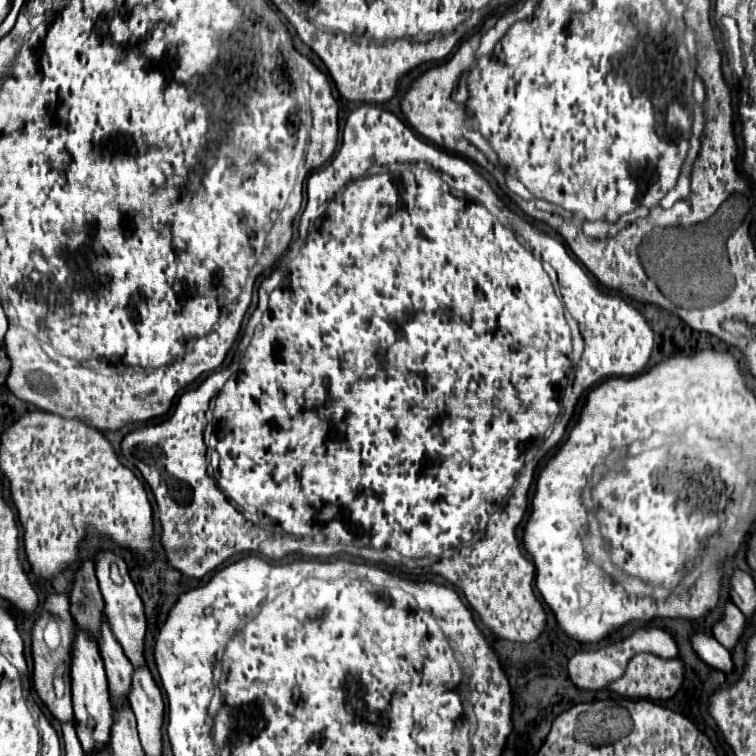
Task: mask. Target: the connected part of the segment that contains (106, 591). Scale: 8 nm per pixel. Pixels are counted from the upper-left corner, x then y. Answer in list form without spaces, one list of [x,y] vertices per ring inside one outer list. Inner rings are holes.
[[[100,552],[98,560],[96,560],[96,576],[98,576],[100,590],[102,590],[102,596],[104,596],[104,602],[106,602],[104,614],[106,614],[108,624],[112,624],[112,634],[116,636],[118,644],[124,648],[126,658],[136,668],[146,666],[146,660],[144,660],[144,636],[146,636],[144,606],[142,606],[142,600],[140,600],[140,596],[138,596],[138,592],[136,592],[136,588],[134,588],[134,584],[130,580],[130,576],[128,576],[124,560],[120,556],[114,556],[112,552]],[[112,566],[118,568],[118,576],[110,574]]]

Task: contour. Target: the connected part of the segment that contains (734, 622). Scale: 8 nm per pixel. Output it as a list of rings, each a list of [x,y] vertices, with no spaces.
[[[726,604],[726,614],[724,618],[714,626],[714,638],[726,648],[726,650],[734,650],[734,646],[740,642],[742,634],[744,634],[744,626],[746,626],[746,618],[744,614],[732,604]]]

